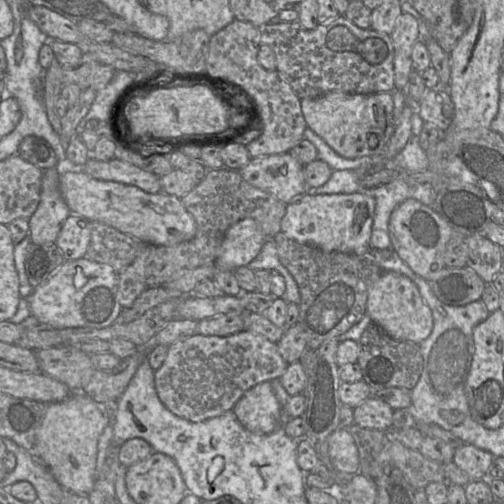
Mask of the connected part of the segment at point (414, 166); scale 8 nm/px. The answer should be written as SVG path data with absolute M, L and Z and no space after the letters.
M418 113L411 117L412 135L405 147L392 159L384 161L383 168L393 169L397 172L421 172L429 169L427 153L419 144L419 135L424 125Z

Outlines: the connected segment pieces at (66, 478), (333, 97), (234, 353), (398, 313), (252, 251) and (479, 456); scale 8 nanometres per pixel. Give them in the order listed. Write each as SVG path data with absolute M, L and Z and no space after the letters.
M73 392L60 402L47 404L35 436L34 454L64 489L88 496L97 477L98 440L109 423L112 423L109 405L99 404L83 392Z
M332 91L301 100L307 127L320 136L336 153L348 159L383 153L395 131L394 101L391 92L356 94Z
M246 330L227 336L195 334L169 345L166 359L154 372L154 383L160 401L175 415L193 422L203 421L232 410L243 394L253 386L280 378L288 363L274 343L262 335Z
M384 271L369 291L366 315L390 337L419 344L433 329L433 316L416 284L407 276Z
M252 218L242 219L227 230L214 261L212 278L225 295L238 295L242 291L234 271L255 259L266 240L260 224Z
M465 443L455 449L452 462L474 481L487 478L494 458L490 452Z

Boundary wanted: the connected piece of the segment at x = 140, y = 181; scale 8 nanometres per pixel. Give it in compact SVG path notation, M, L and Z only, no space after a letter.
M90 152L82 170L95 179L136 186L147 193L162 191L159 176L118 158L99 161L91 158Z

